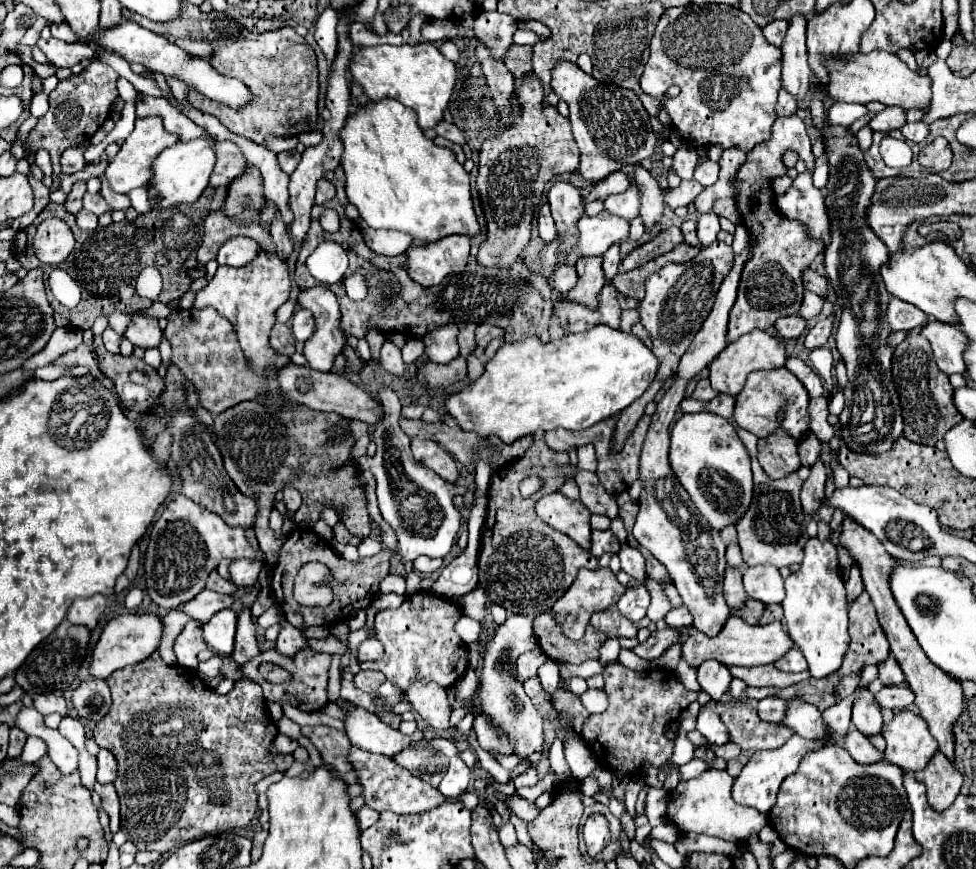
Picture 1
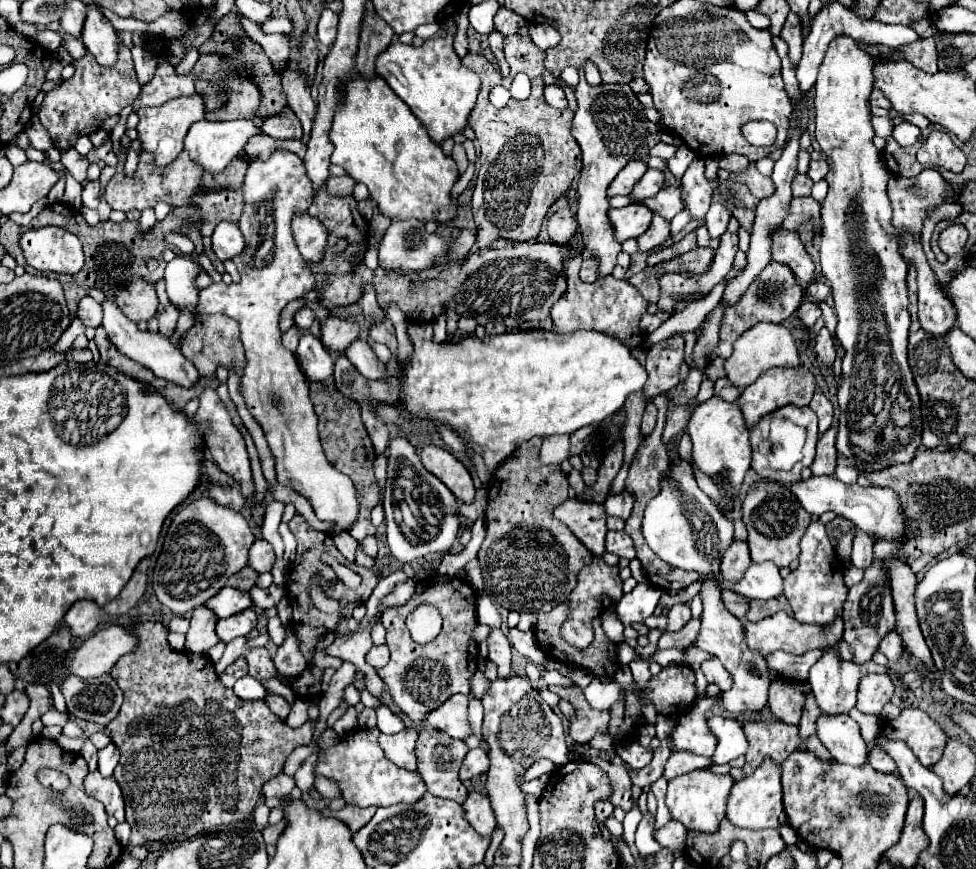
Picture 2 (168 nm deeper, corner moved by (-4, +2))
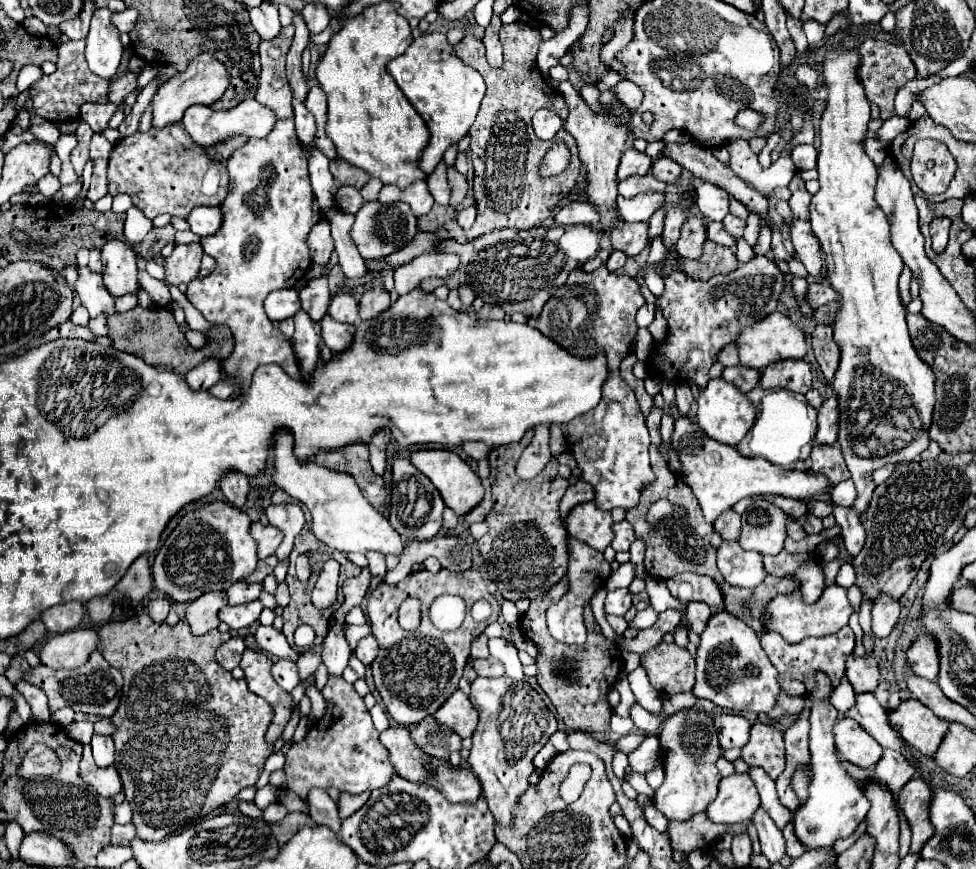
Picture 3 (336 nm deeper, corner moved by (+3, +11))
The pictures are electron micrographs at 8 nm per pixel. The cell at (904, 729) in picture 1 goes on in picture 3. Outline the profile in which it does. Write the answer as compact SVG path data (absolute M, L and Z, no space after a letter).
M905 700L897 710L891 712L891 726L901 738L917 748L925 756L933 756L949 728L949 722L937 718L919 700Z

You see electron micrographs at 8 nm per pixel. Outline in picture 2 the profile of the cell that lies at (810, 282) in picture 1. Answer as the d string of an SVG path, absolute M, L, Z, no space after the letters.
M780 229L780 231L774 233L772 241L774 241L772 243L774 261L786 263L794 271L798 283L810 285L816 277L816 269L814 269L812 257L804 249L800 237L796 233L786 233L786 231Z

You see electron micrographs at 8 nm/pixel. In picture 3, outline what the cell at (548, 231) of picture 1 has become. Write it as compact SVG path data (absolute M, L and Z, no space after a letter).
M583 200L569 202L555 214L555 224L559 226L573 226L573 224L599 224L599 212L595 212L595 206Z

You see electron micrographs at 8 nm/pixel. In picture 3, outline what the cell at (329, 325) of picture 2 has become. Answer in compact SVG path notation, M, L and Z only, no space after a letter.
M337 292L331 298L331 306L327 312L331 318L335 318L337 322L347 322L347 324L355 324L359 320L359 312L357 312L357 300L351 292Z

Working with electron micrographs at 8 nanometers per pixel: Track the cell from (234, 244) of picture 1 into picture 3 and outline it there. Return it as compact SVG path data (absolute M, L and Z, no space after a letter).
M199 206L193 208L191 214L187 216L187 224L191 228L191 232L199 234L199 236L211 236L219 230L223 222L223 214L219 206Z

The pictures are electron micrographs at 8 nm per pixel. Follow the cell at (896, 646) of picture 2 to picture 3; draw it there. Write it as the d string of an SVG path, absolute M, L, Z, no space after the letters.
M879 594L871 610L871 628L877 638L887 638L899 620L899 602L887 594Z

